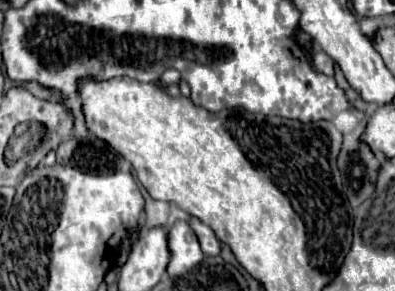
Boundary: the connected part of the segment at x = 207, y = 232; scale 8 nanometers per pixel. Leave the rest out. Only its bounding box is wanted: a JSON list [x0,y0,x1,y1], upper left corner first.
[189,218,221,256]

